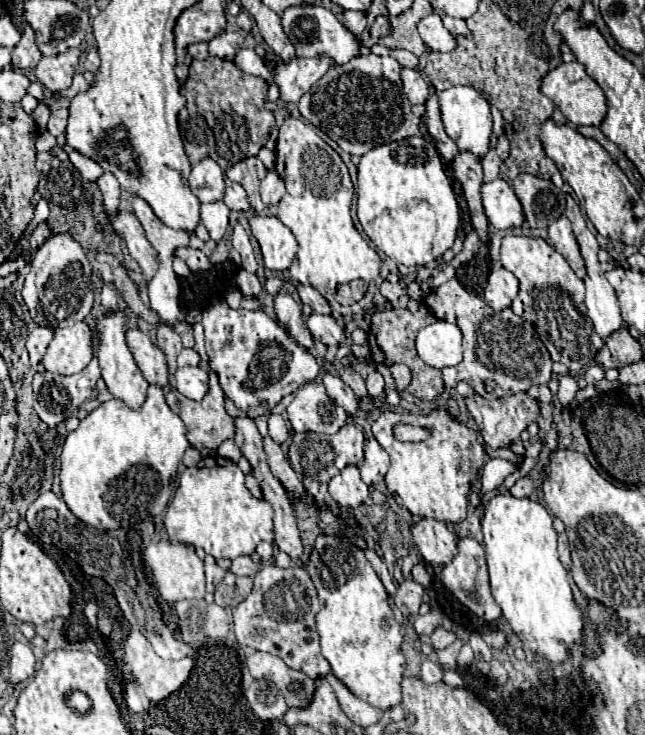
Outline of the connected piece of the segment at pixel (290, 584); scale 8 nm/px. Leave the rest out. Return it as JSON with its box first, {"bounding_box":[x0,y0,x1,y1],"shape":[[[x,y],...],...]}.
{"bounding_box":[233,565,331,679],"shape":[[[267,565],[261,571],[257,571],[255,575],[255,583],[253,583],[253,591],[247,595],[245,601],[241,601],[235,609],[233,609],[233,621],[235,621],[235,637],[241,645],[253,647],[257,651],[267,651],[271,655],[281,657],[291,669],[301,671],[305,675],[309,675],[311,679],[319,679],[325,677],[331,667],[325,661],[325,657],[321,655],[319,649],[319,635],[317,635],[317,627],[315,627],[315,615],[321,609],[319,599],[317,599],[317,591],[315,585],[309,577],[309,573],[303,567],[277,567],[277,565]]]}

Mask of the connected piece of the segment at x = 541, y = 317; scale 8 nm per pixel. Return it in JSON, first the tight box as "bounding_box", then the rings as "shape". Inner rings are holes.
{"bounding_box":[501,235,603,375],"shape":[[[505,235],[501,243],[501,263],[521,283],[519,295],[511,303],[513,313],[535,325],[551,359],[565,363],[571,375],[579,375],[593,365],[597,351],[603,347],[603,339],[595,333],[591,319],[587,317],[583,281],[571,271],[567,261],[543,239]]]}

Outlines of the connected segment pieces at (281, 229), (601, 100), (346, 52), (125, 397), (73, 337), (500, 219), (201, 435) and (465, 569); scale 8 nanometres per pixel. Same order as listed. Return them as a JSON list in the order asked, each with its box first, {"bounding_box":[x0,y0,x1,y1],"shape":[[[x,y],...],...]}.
[{"bounding_box":[249,215,297,271],"shape":[[[255,215],[249,219],[249,227],[261,247],[263,265],[271,271],[289,269],[297,253],[297,241],[293,233],[277,217]]]},{"bounding_box":[541,61,607,127],"shape":[[[579,61],[561,63],[557,69],[547,73],[547,77],[543,77],[541,93],[547,95],[555,103],[555,107],[561,109],[561,113],[567,117],[567,121],[573,123],[575,127],[579,127],[579,125],[595,125],[595,127],[599,127],[601,121],[605,119],[607,101],[605,101],[603,89],[597,85],[595,79],[591,79],[585,73],[585,67]]]},{"bounding_box":[281,5,359,65],"shape":[[[293,5],[281,13],[283,31],[287,33],[289,41],[295,45],[299,57],[313,57],[313,55],[329,55],[333,65],[343,65],[351,57],[359,55],[359,43],[355,35],[325,7],[317,5]]]},{"bounding_box":[95,309,149,409],"shape":[[[123,309],[103,313],[95,321],[95,331],[97,331],[97,351],[95,353],[99,359],[99,367],[101,367],[101,377],[107,383],[107,389],[113,393],[113,397],[117,397],[117,399],[125,401],[129,407],[137,409],[145,401],[145,393],[147,393],[149,383],[141,375],[141,371],[133,359],[133,353],[127,345],[125,321],[127,321],[127,313]]]},{"bounding_box":[41,321,93,375],"shape":[[[85,321],[67,329],[57,329],[41,361],[43,367],[57,375],[75,375],[83,371],[93,357],[91,339],[93,335]]]},{"bounding_box":[481,179,525,231],"shape":[[[495,179],[485,183],[481,187],[481,195],[483,195],[485,215],[495,229],[505,231],[511,227],[519,227],[525,221],[521,203],[507,181]]]},{"bounding_box":[165,373,235,449],"shape":[[[211,373],[211,385],[209,385],[209,391],[203,397],[203,401],[191,401],[175,389],[171,389],[165,397],[167,397],[167,403],[169,403],[171,411],[177,413],[183,419],[183,423],[187,427],[187,439],[193,447],[197,447],[197,449],[201,449],[201,447],[217,449],[223,441],[235,437],[235,421],[225,411],[225,395],[219,387],[219,379],[217,379],[215,373]]]},{"bounding_box":[441,539,501,621],"shape":[[[461,539],[457,543],[457,555],[455,559],[443,567],[441,571],[441,581],[445,583],[447,589],[451,589],[451,593],[469,609],[473,611],[477,617],[483,617],[485,621],[495,621],[501,617],[501,607],[495,603],[491,589],[489,589],[489,577],[487,577],[487,565],[485,565],[485,551],[483,547],[475,541],[475,539]]]}]

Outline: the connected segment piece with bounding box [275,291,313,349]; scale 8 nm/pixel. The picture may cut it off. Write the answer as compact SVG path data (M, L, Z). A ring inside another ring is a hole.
M279 291L275 295L275 313L277 313L277 319L279 323L283 323L289 331L289 335L303 347L307 349L313 349L313 337L303 321L303 315L301 315L301 305L285 291Z

